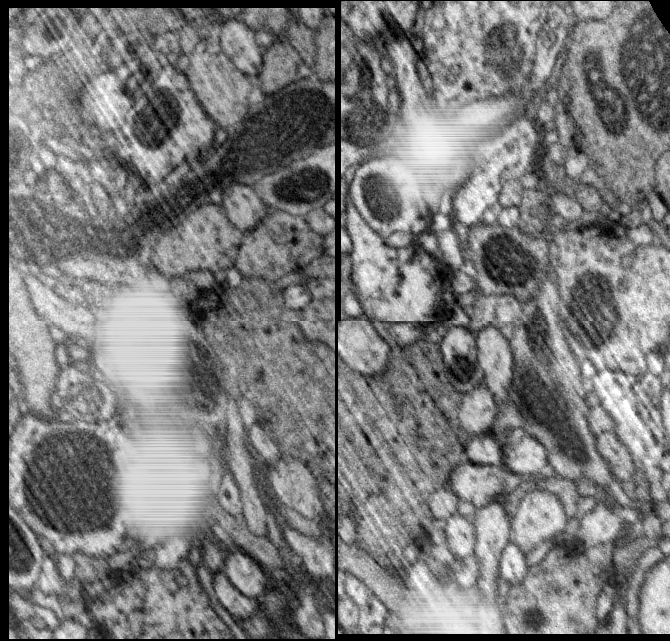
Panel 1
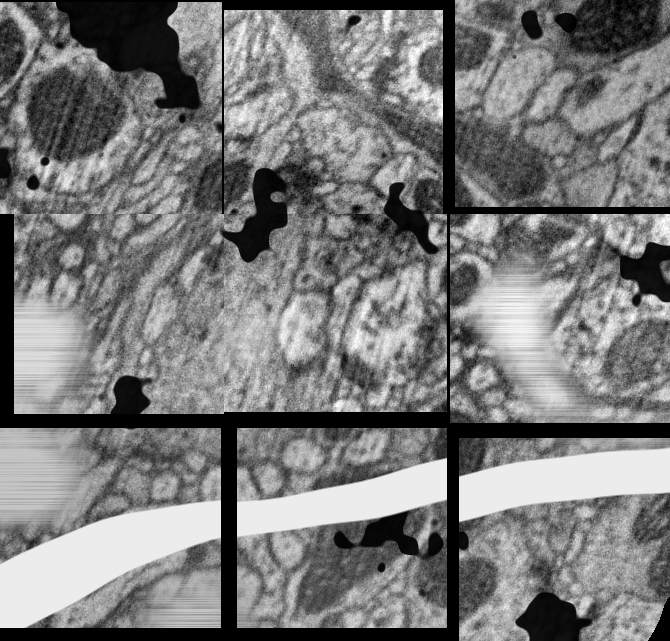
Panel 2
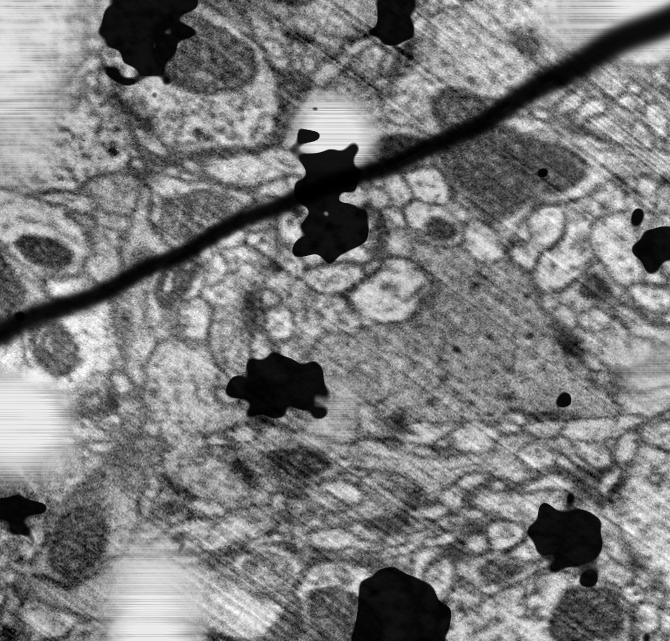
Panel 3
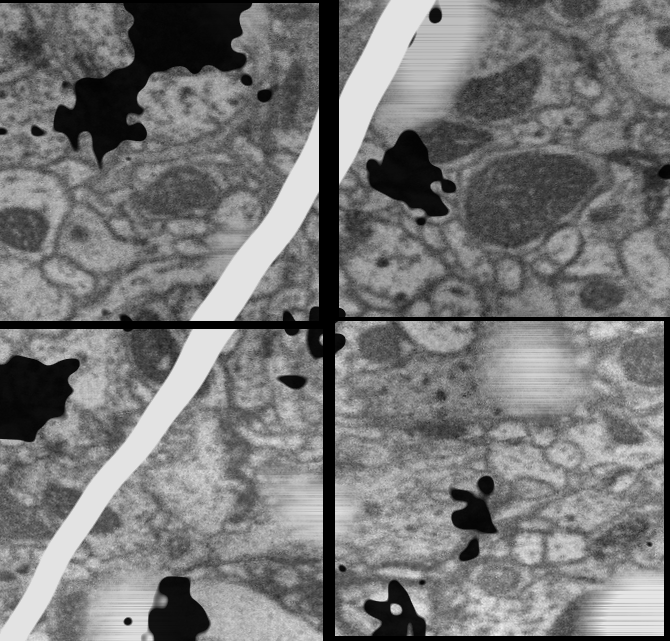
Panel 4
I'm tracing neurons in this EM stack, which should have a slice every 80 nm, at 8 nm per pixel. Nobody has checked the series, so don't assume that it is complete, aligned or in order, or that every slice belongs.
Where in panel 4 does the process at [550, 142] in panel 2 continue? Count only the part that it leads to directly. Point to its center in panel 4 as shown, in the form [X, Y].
[86, 239]

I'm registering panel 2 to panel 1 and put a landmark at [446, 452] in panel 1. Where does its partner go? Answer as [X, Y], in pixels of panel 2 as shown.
[256, 443]

